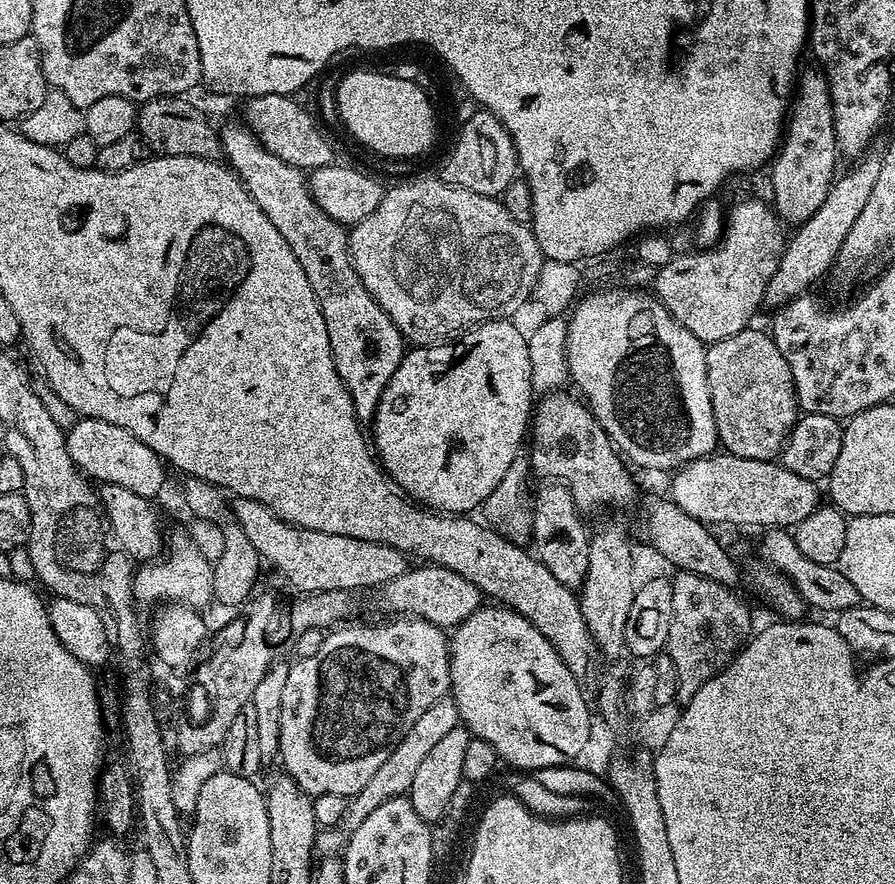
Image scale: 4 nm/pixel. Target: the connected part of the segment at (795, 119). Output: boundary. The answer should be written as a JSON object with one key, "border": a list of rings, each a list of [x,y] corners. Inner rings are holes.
{"border":[[[815,71],[799,77],[782,143],[770,161],[770,169],[772,168],[770,200],[776,215],[788,226],[806,223],[814,214],[814,210],[818,210],[818,206],[826,202],[826,194],[834,183],[832,171],[836,168],[836,160],[838,161],[828,82],[824,78],[823,71]]]}

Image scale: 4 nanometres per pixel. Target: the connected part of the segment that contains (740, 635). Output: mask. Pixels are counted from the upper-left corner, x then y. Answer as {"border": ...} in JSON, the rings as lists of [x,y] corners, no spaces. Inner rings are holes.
{"border":[[[679,571],[676,576],[671,579],[671,618],[665,649],[674,662],[678,677],[675,701],[685,705],[693,700],[694,694],[710,678],[720,673],[732,661],[748,642],[754,627],[752,628],[749,610],[733,589],[693,572]]]}

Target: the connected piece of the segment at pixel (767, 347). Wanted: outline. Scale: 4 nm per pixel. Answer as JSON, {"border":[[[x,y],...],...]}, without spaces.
{"border":[[[749,326],[738,334],[730,334],[730,338],[707,345],[706,370],[716,439],[723,451],[738,458],[776,460],[796,424],[798,405],[790,366],[771,335]]]}

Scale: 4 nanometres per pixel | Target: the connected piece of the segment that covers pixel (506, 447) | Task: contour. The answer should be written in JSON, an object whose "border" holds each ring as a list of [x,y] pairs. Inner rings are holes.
{"border":[[[511,319],[487,320],[486,323],[477,324],[475,328],[465,331],[455,342],[433,342],[427,346],[416,346],[405,351],[398,370],[394,370],[390,382],[386,382],[386,390],[382,390],[376,412],[370,421],[373,436],[371,436],[371,439],[374,441],[374,455],[393,485],[425,509],[435,510],[440,514],[475,513],[484,500],[490,497],[494,488],[502,482],[502,478],[505,477],[506,470],[509,469],[515,456],[522,452],[520,443],[523,440],[525,443],[526,433],[530,428],[530,417],[534,411],[534,391],[531,386],[527,339],[525,333],[520,333],[512,323]]]}

